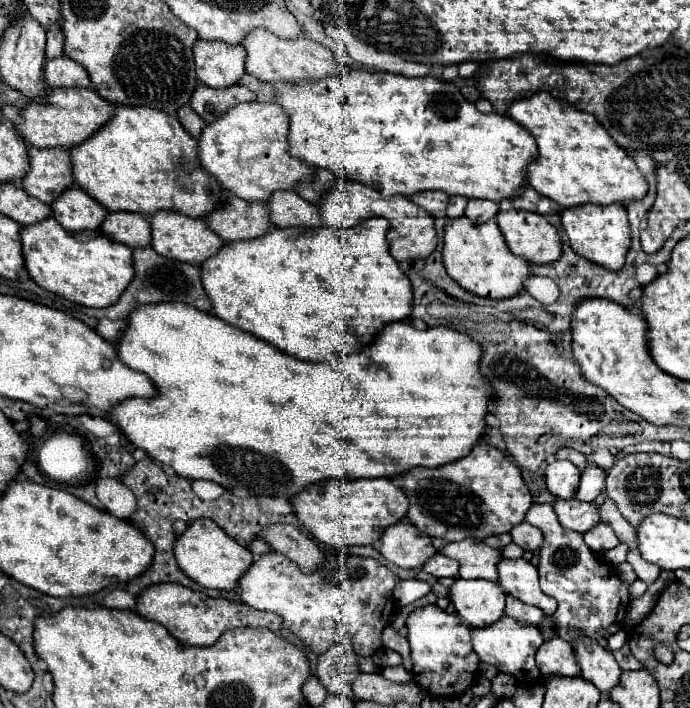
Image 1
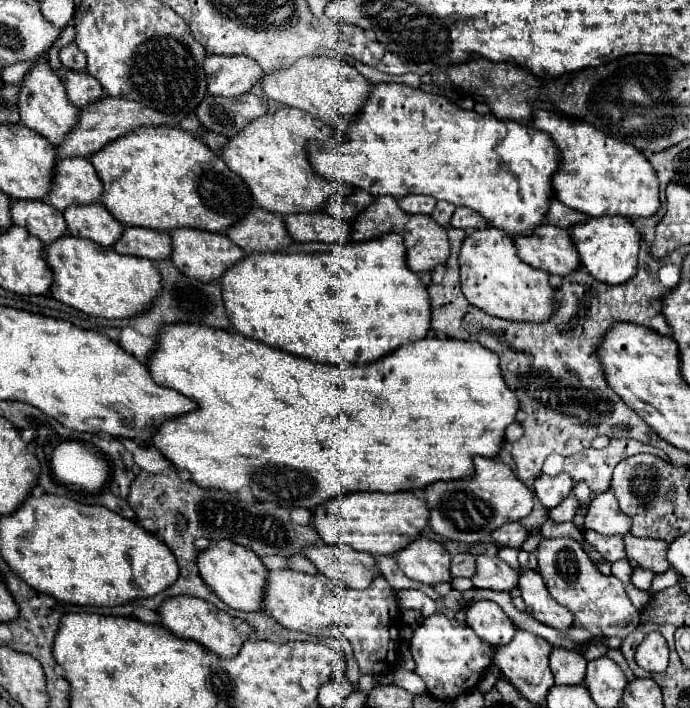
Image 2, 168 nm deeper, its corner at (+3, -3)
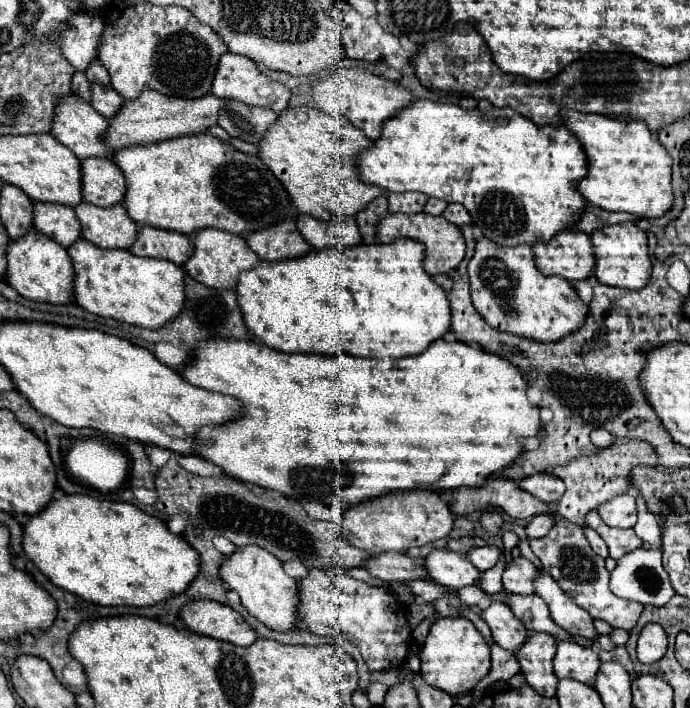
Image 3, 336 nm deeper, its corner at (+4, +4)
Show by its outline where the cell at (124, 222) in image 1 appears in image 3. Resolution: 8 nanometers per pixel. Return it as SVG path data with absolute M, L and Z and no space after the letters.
M142 227L128 251L140 257L158 257L184 265L184 261L192 255L192 241L188 235L176 231Z

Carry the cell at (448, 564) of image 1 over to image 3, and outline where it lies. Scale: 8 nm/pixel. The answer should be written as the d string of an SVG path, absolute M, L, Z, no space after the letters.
M486 545L486 547L474 547L468 551L468 561L480 571L484 573L486 569L494 567L496 561L498 561L498 555L500 555L500 549L494 547L494 545Z

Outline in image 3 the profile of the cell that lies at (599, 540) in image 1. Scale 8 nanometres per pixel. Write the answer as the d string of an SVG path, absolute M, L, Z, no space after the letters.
M594 509L586 513L586 525L592 527L606 541L612 559L620 559L622 555L626 555L626 553L630 553L642 545L642 541L636 537L636 533L632 529L608 527L606 523L602 523L598 511L594 511Z

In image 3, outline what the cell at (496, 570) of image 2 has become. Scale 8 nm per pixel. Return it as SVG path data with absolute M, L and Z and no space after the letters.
M512 557L510 563L506 565L504 573L502 573L502 583L504 589L510 593L520 593L520 595L528 595L534 593L532 589L532 579L534 573L538 569L524 557Z

